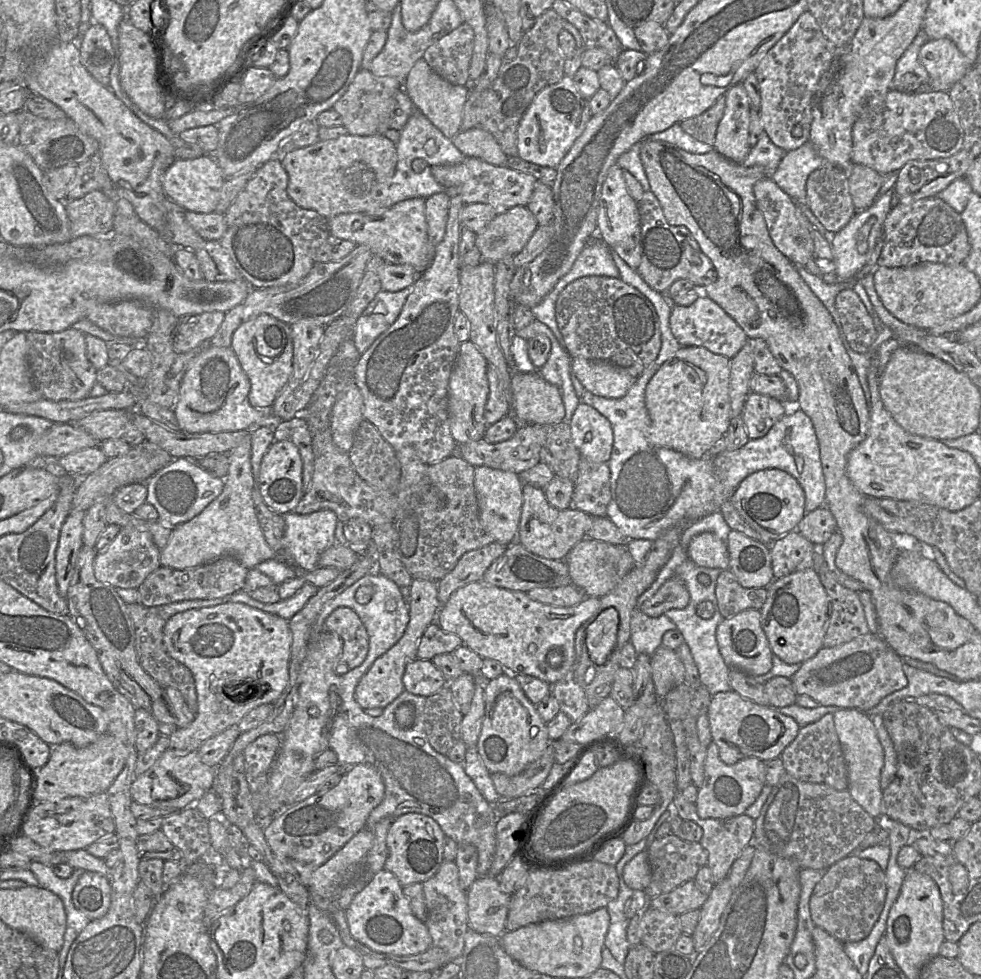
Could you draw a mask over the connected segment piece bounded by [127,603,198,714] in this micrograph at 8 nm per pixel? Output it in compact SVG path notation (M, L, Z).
M140 603L127 604L127 607L134 626L135 650L141 667L162 688L173 687L177 689L190 710L196 714L198 702L194 677L185 665L170 656L164 644L164 627L167 619L159 614L157 607L145 607Z

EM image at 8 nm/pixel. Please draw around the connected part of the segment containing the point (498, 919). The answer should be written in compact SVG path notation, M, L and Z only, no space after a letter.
M478 877L467 891L468 928L480 934L500 937L505 932L510 901L511 895L502 889L497 877Z

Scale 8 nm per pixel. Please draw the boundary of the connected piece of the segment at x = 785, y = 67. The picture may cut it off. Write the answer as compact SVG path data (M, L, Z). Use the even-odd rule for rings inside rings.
M805 11L765 54L753 72L760 90L758 112L763 131L776 146L786 152L797 149L809 139L812 98L821 76L831 64L835 49L836 46L824 37L812 14ZM797 125L803 128L801 137L792 135L792 129Z

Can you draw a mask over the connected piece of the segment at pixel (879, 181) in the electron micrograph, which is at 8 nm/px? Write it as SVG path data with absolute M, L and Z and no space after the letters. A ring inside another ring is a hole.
M854 164L848 173L848 186L856 210L866 210L884 184L884 175L863 164Z

